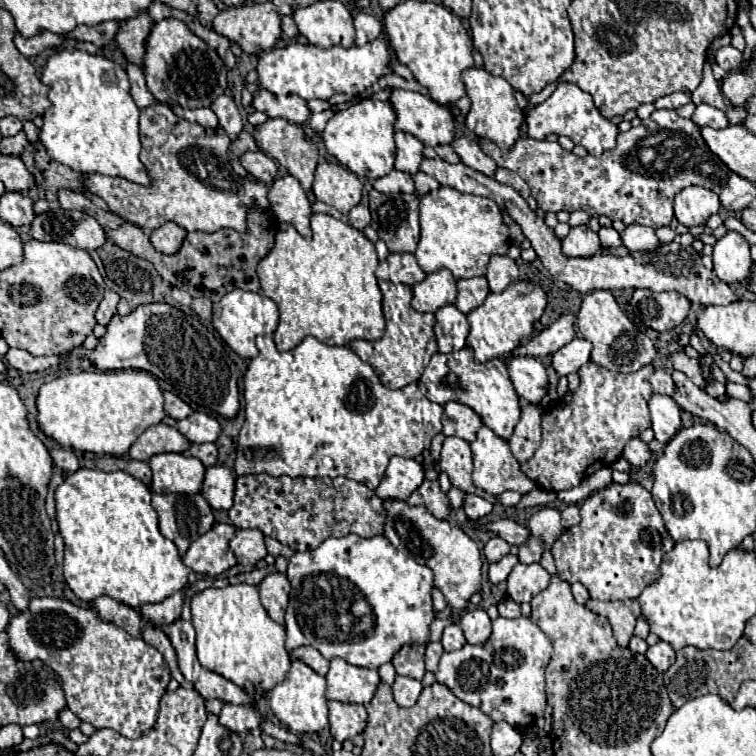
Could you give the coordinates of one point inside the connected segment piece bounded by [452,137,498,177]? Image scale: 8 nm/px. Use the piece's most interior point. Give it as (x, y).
(470, 153)

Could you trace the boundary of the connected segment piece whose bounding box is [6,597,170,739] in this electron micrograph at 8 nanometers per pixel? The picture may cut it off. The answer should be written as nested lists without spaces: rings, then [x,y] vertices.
[[[34,597],[26,613],[18,613],[10,625],[10,647],[22,661],[42,659],[52,667],[58,681],[62,681],[68,709],[96,729],[110,727],[128,739],[138,739],[142,733],[154,727],[158,717],[160,699],[170,683],[170,669],[164,657],[146,641],[130,637],[122,627],[102,621],[94,609],[82,609],[66,599]]]

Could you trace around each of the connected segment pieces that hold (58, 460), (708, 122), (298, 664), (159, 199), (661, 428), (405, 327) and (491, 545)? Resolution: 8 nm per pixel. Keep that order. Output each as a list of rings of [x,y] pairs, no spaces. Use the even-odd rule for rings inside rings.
[[[54,449],[50,455],[54,459],[54,465],[64,473],[74,473],[80,467],[72,449]]]
[[[698,105],[696,107],[696,113],[692,115],[692,121],[700,127],[714,127],[714,129],[724,129],[728,127],[728,119],[726,119],[726,113],[722,109],[716,109],[712,105]]]
[[[294,659],[286,679],[270,691],[270,709],[292,733],[316,733],[328,725],[326,707],[326,679],[312,671],[306,663]]]
[[[152,105],[140,111],[140,139],[142,139],[142,151],[140,159],[144,167],[148,169],[152,177],[150,187],[134,185],[130,181],[122,179],[112,179],[106,175],[86,175],[86,185],[88,189],[98,195],[100,199],[106,201],[106,205],[116,211],[122,219],[136,223],[138,227],[148,227],[148,229],[158,229],[168,221],[174,221],[176,225],[184,227],[186,231],[204,231],[204,233],[214,233],[220,229],[234,229],[238,233],[248,231],[246,227],[246,215],[250,207],[256,207],[260,211],[270,211],[270,201],[268,201],[268,191],[270,187],[264,181],[252,181],[248,177],[238,177],[234,175],[230,161],[226,163],[226,149],[230,145],[228,135],[224,129],[210,131],[198,123],[190,123],[178,115],[172,113],[170,107],[166,105]]]
[[[652,395],[650,399],[650,413],[652,413],[652,429],[660,443],[668,443],[678,429],[682,427],[680,421],[680,407],[668,395]]]
[[[380,281],[382,291],[382,307],[386,317],[386,331],[380,341],[352,341],[350,349],[380,377],[382,385],[388,389],[400,389],[404,385],[410,385],[422,377],[424,367],[428,365],[430,357],[438,351],[434,325],[436,318],[434,313],[420,313],[412,309],[412,287],[396,285],[390,281]]]
[[[492,537],[486,545],[484,545],[484,555],[490,563],[494,561],[500,561],[502,555],[506,555],[510,551],[510,545],[506,541],[502,541],[500,537]]]

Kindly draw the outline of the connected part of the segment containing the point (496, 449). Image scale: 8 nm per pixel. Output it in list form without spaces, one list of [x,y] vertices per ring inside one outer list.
[[[480,427],[478,429],[478,437],[476,437],[474,443],[470,443],[470,447],[472,447],[472,459],[474,459],[472,483],[476,485],[476,489],[482,489],[482,491],[492,493],[492,495],[500,495],[500,493],[504,493],[508,489],[520,491],[520,493],[528,493],[528,491],[532,491],[536,487],[520,471],[520,463],[514,459],[508,443],[504,439],[496,437],[488,427]]]

